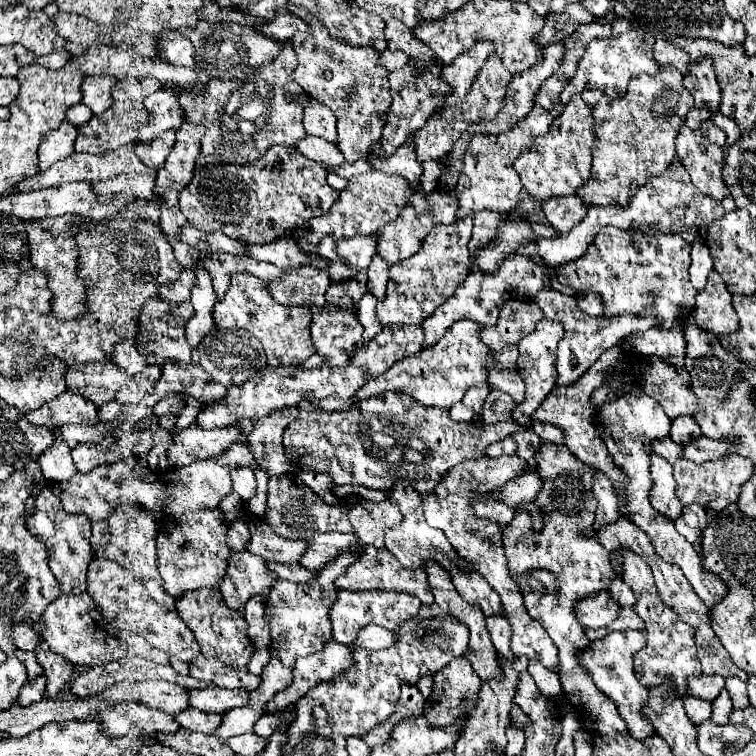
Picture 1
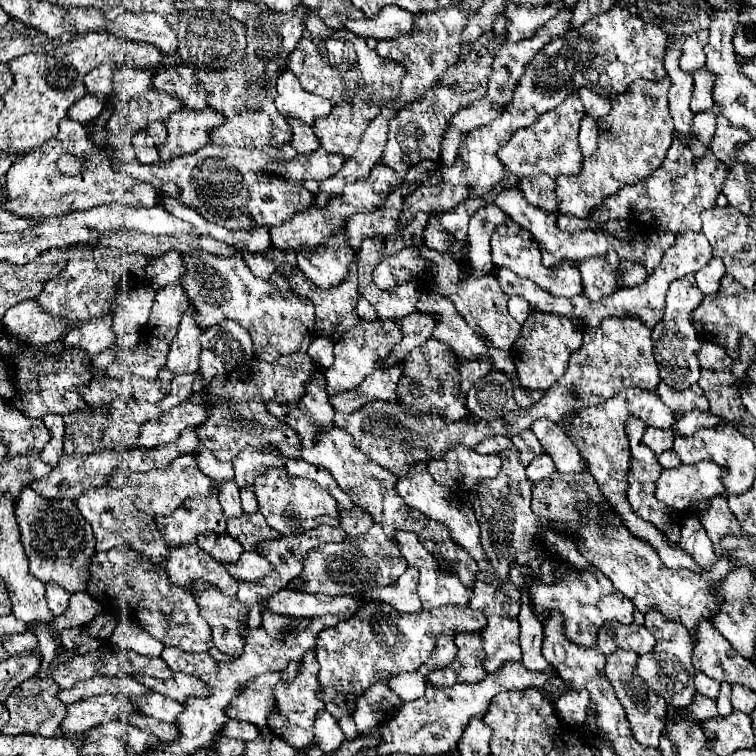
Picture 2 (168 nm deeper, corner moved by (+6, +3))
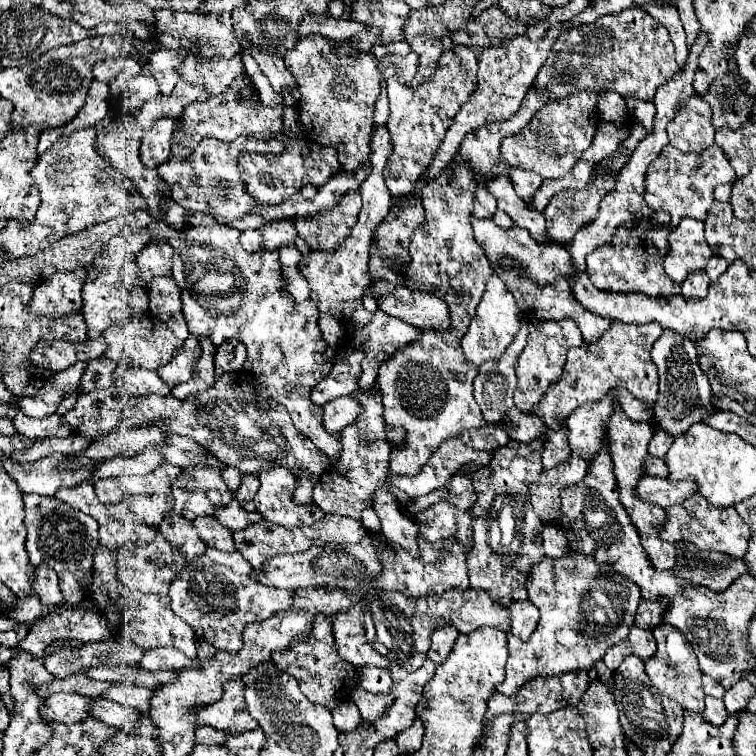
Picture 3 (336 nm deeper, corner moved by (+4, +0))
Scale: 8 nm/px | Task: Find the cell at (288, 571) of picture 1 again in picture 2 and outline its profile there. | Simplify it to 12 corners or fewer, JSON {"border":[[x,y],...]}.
{"border":[[257,552],[225,564],[239,582],[263,578],[271,564]]}

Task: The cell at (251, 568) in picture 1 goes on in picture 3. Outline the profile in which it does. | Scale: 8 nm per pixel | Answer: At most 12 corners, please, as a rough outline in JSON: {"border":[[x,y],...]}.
{"border":[[195,519],[197,535],[207,547],[233,553],[231,531],[217,519]]}

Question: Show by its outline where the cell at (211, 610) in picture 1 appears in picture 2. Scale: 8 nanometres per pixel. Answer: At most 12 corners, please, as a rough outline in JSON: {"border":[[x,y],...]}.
{"border":[[197,544],[169,552],[171,584],[193,592],[201,578],[221,592],[237,580]]}

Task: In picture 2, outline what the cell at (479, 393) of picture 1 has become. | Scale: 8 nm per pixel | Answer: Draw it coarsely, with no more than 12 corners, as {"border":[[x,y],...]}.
{"border":[[461,360],[461,392],[489,372],[489,360]]}

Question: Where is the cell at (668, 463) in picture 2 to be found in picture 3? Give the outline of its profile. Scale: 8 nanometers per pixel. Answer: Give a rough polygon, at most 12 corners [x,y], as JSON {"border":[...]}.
{"border":[[645,459],[647,475],[669,477],[669,467],[663,459]]}

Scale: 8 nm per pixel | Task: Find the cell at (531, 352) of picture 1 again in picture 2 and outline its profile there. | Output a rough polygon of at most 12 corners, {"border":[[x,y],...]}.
{"border":[[531,312],[511,348],[519,384],[549,390],[581,346],[565,316]]}

